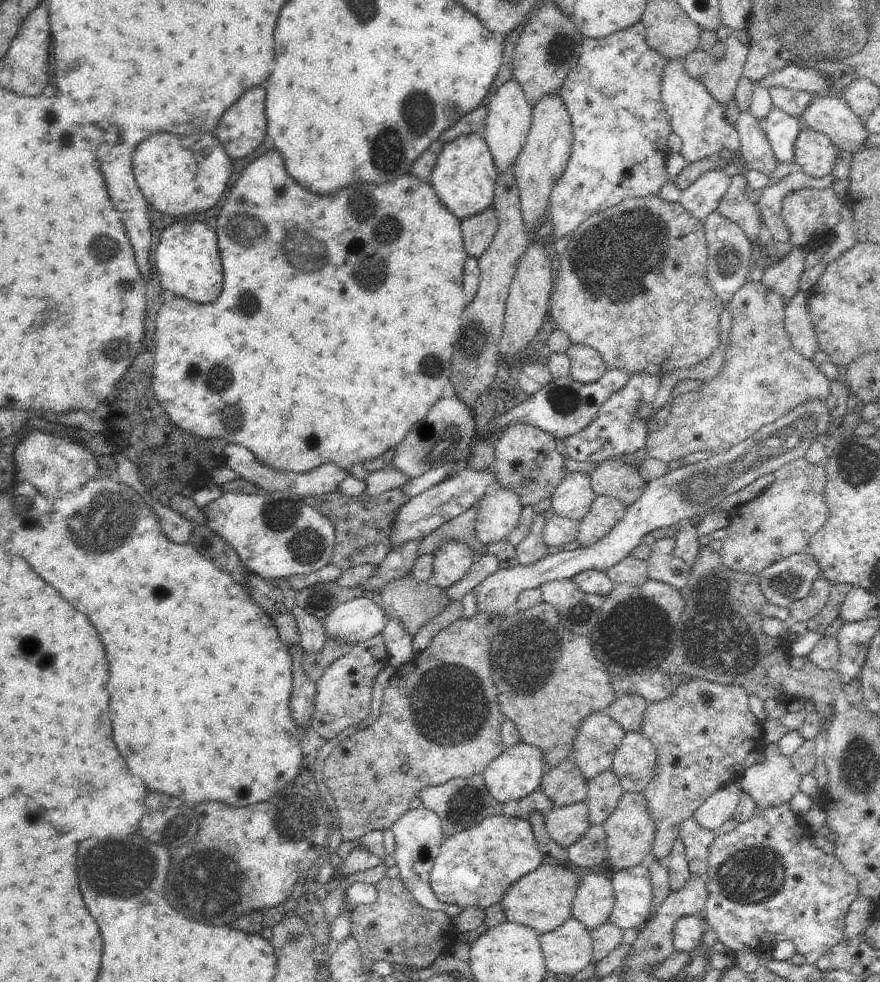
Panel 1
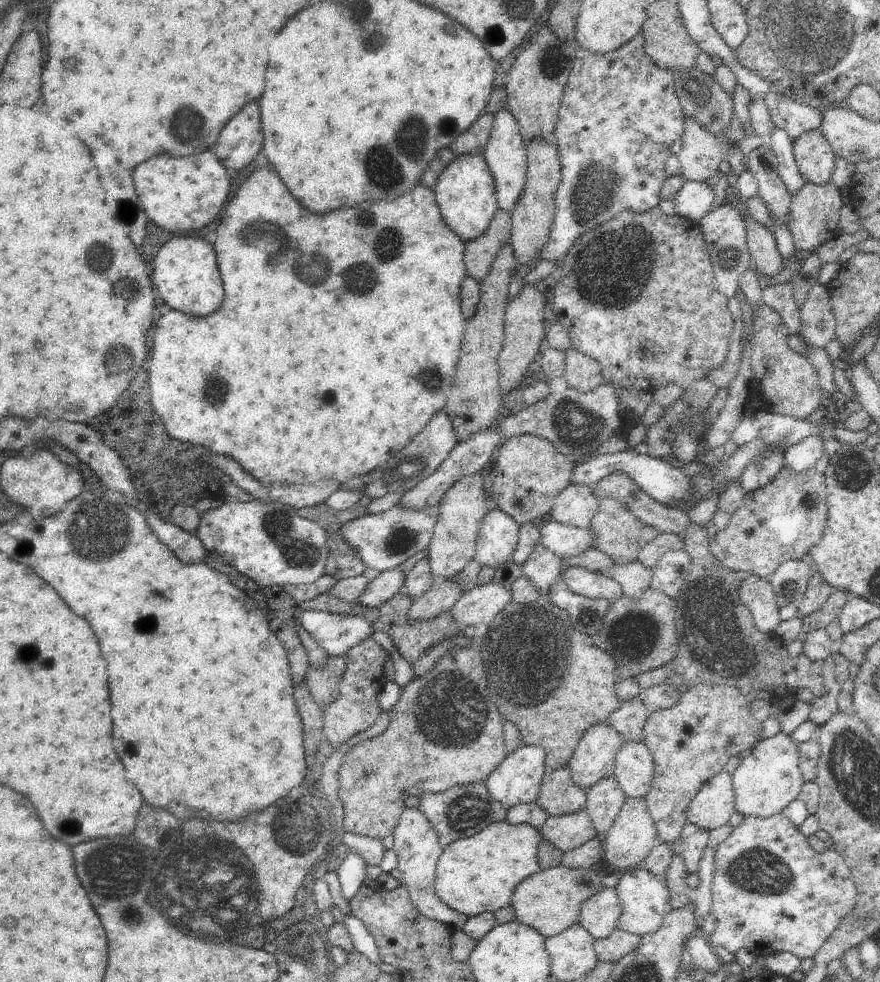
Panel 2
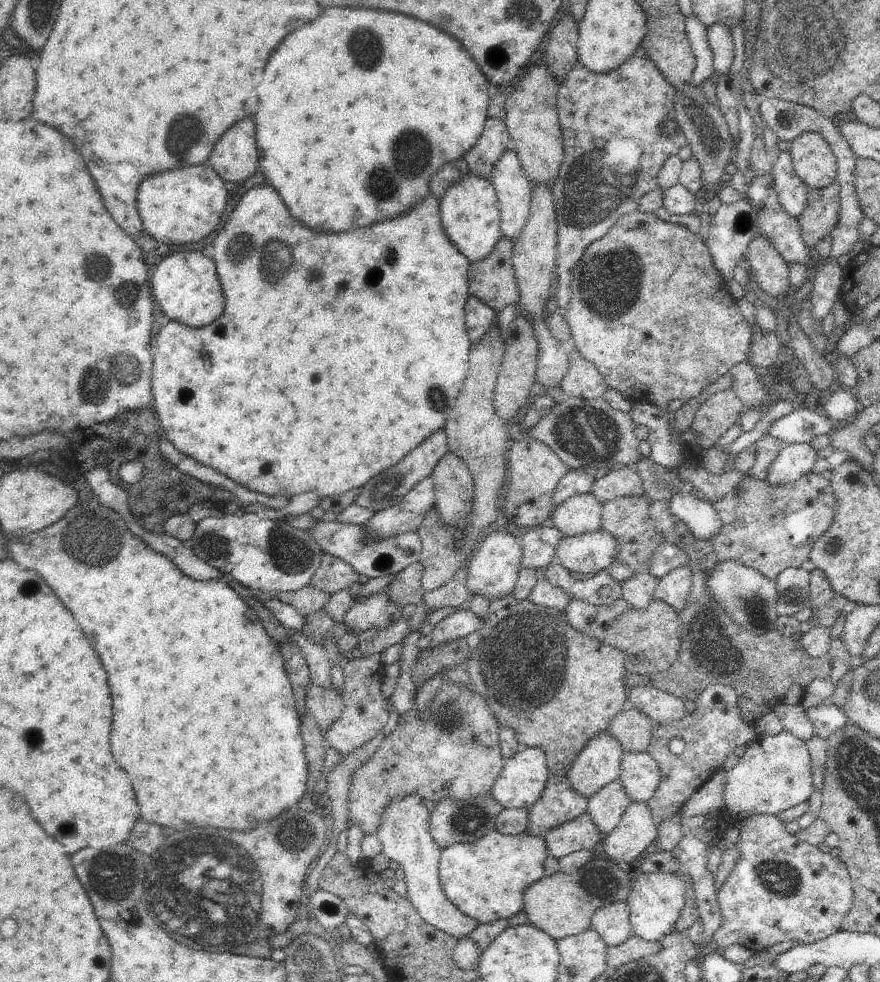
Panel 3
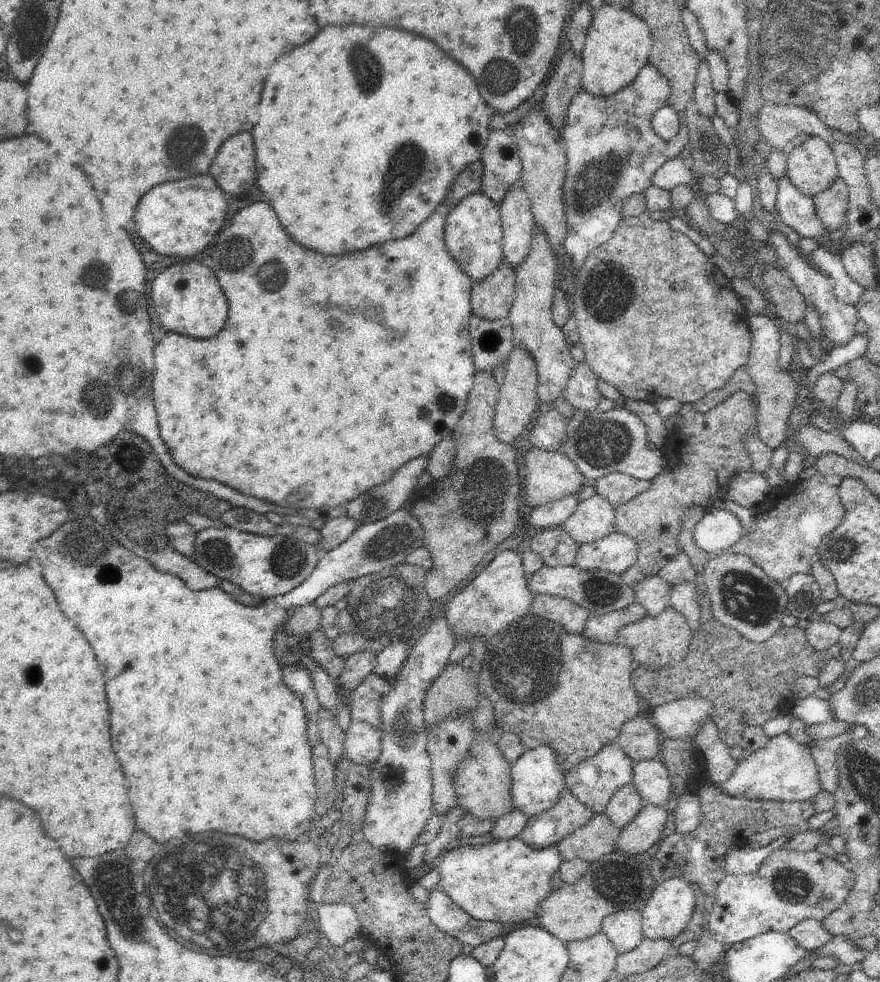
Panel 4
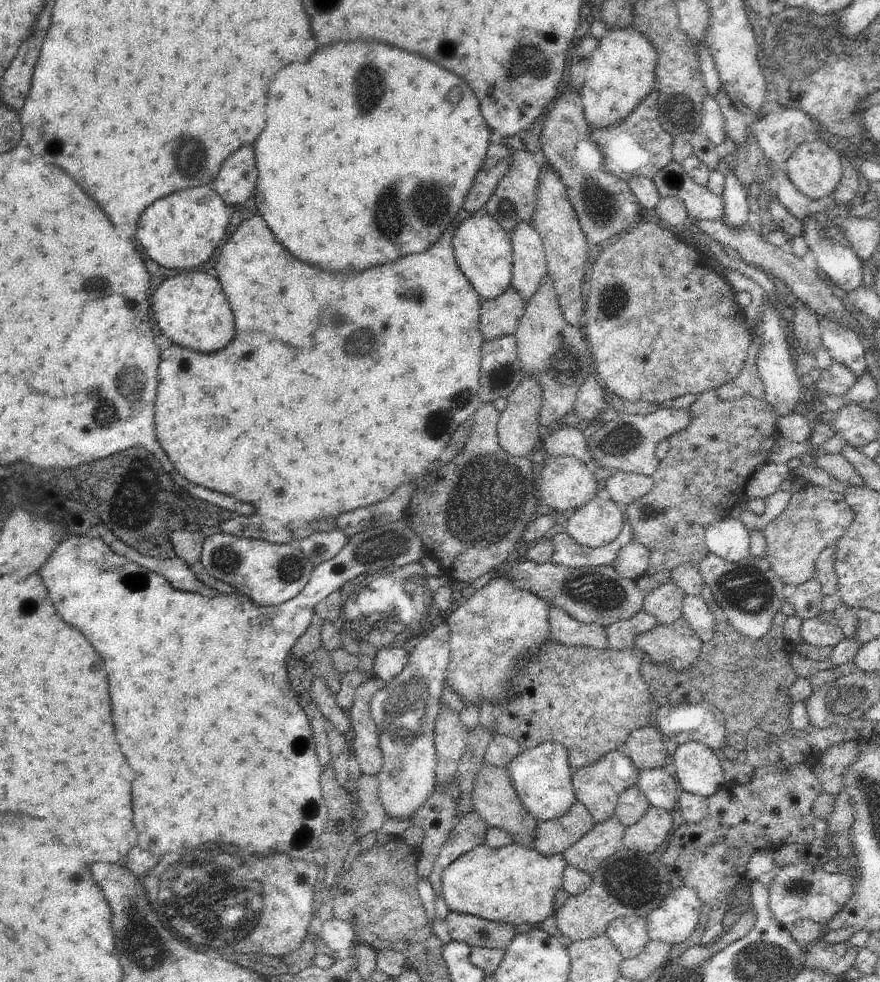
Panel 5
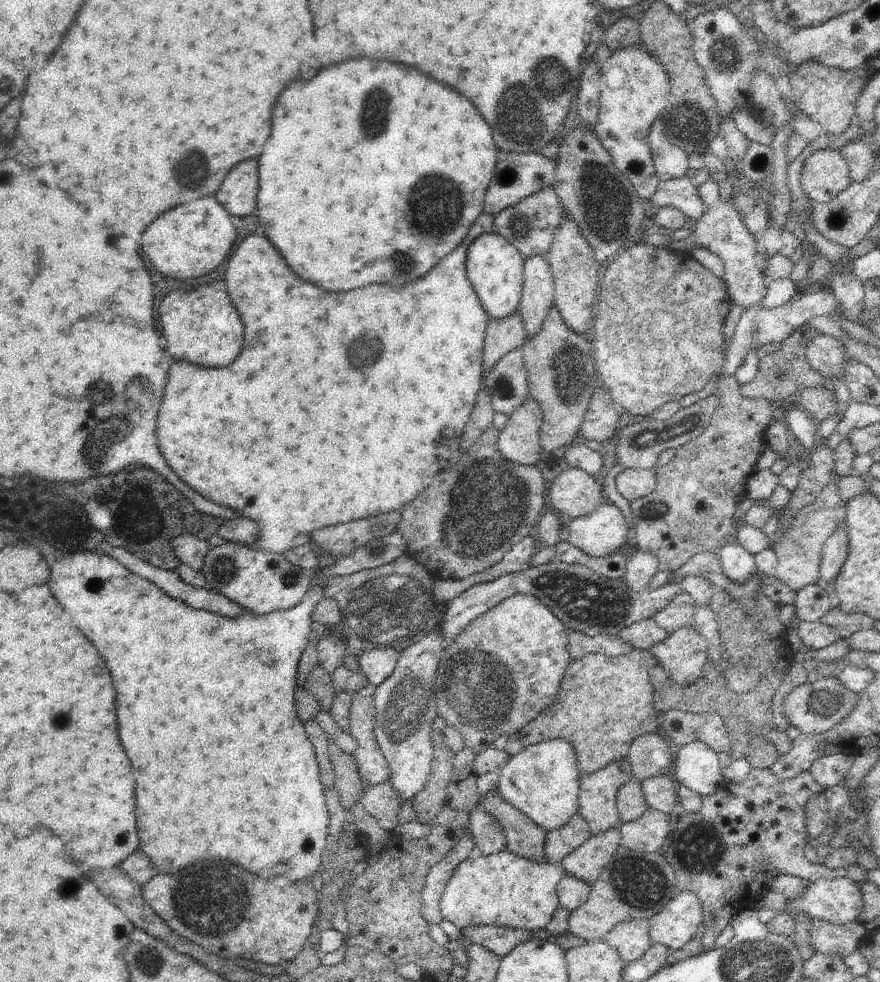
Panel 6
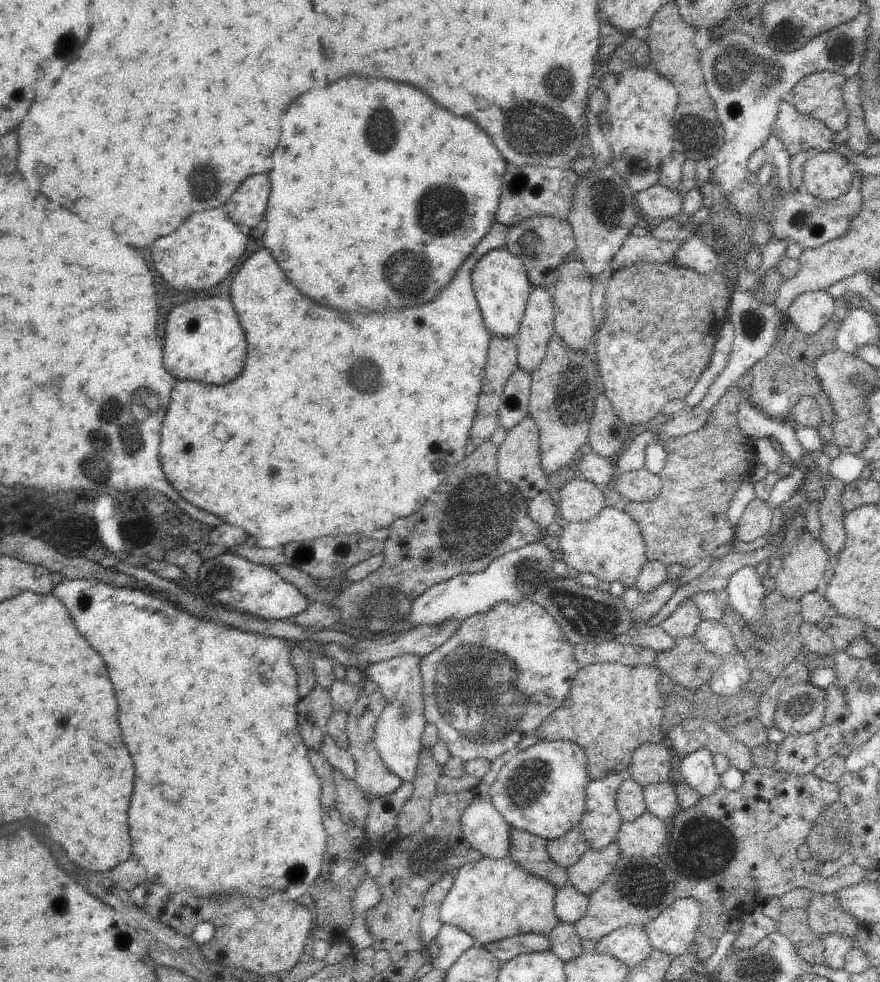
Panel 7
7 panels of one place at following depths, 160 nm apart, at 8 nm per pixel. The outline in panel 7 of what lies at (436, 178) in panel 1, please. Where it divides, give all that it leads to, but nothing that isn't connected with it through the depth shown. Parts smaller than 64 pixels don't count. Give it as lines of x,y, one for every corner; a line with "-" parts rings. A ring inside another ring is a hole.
505,247
494,248
476,262
472,268
471,282
489,335
516,338
532,288
522,260

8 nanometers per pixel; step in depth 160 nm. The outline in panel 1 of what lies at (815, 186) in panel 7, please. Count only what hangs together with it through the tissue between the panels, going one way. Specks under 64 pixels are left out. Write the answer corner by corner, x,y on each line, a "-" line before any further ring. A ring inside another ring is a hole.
803,127
793,150
793,168
812,178
830,175
839,152
826,134

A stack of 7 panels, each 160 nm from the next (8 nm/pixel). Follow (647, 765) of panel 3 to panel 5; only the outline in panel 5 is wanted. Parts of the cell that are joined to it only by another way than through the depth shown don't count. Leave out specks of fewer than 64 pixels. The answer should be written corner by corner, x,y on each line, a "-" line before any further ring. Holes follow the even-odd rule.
664,767
646,768
640,771
637,786
652,807
676,813
677,798
681,789
673,775

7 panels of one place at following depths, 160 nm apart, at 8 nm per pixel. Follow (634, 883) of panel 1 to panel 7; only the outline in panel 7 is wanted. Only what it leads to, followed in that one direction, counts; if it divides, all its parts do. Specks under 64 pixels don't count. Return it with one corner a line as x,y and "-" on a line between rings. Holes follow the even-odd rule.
678,897
647,925
653,949
678,957
692,946
701,918
701,904
693,897

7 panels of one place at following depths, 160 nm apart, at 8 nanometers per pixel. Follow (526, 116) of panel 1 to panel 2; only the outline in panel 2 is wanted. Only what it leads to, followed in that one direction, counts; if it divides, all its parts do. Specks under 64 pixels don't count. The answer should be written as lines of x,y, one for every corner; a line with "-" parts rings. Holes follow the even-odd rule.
506,105
495,114
493,131
483,152
483,159
488,164
495,180
497,205
500,209
512,213
524,192
527,175
527,148
522,140
517,120

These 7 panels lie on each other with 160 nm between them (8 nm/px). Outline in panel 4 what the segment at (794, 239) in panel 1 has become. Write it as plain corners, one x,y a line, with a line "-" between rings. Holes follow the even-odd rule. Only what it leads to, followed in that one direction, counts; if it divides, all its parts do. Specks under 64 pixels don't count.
839,177
827,190
813,198
816,213
828,232
841,229
848,213
848,186

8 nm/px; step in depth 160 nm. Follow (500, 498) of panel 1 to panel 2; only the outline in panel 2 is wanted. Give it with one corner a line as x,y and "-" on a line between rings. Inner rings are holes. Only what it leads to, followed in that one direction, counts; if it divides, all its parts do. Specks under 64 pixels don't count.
491,508
482,521
480,532
475,544
474,560
483,566
492,566
497,569
499,566
506,565
508,560
513,558
519,541
519,524
508,516
503,510

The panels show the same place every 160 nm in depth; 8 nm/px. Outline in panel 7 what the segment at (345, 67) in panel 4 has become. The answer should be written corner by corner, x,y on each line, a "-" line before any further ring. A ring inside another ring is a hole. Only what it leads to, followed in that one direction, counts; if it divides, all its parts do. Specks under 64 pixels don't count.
342,78
326,90
312,90
303,93
282,118
282,138
272,156
274,168
270,172
270,200
266,210
266,232
264,246
272,252
272,258
278,262
286,278
300,290
306,298
312,298
316,304
326,304
340,308
346,314
372,314
387,312
392,308
412,308
432,302
454,278
462,262
480,245
480,240
488,234
490,226
497,222
496,210
502,195
502,178
509,169
498,150
490,144
486,132
482,132
474,122
452,116
448,110
436,106
422,90
416,90
408,84
396,84
388,80
368,80
368,78

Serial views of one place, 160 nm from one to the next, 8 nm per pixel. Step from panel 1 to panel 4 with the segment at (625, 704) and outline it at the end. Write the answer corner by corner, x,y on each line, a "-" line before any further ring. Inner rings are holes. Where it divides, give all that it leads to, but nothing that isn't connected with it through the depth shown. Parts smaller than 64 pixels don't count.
644,715
630,718
622,724
615,743
633,761
657,759
662,747
662,734

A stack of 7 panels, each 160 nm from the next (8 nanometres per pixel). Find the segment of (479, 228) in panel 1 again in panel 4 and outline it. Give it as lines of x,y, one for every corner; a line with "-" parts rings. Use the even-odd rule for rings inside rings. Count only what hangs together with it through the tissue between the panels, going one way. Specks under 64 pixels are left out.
503,259
502,264
480,282
474,282
471,293
472,312
485,320
503,320
514,303
515,271

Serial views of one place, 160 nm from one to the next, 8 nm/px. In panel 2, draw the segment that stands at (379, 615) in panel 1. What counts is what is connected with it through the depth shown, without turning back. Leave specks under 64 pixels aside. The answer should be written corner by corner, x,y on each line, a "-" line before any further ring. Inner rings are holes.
296,606
294,617
307,633
333,657
344,657
360,641
371,636
373,628
356,614
332,614
324,611
306,610

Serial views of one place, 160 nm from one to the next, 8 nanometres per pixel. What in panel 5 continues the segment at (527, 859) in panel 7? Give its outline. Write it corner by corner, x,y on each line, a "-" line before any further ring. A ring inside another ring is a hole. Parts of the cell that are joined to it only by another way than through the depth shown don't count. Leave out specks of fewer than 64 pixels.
483,763
482,770
474,778
472,802
474,802
474,811
489,828
502,828
506,832
510,832
513,843
533,849
534,830
538,826
538,821
524,809
514,786
512,786
512,780
510,780
506,767
501,768
494,764

